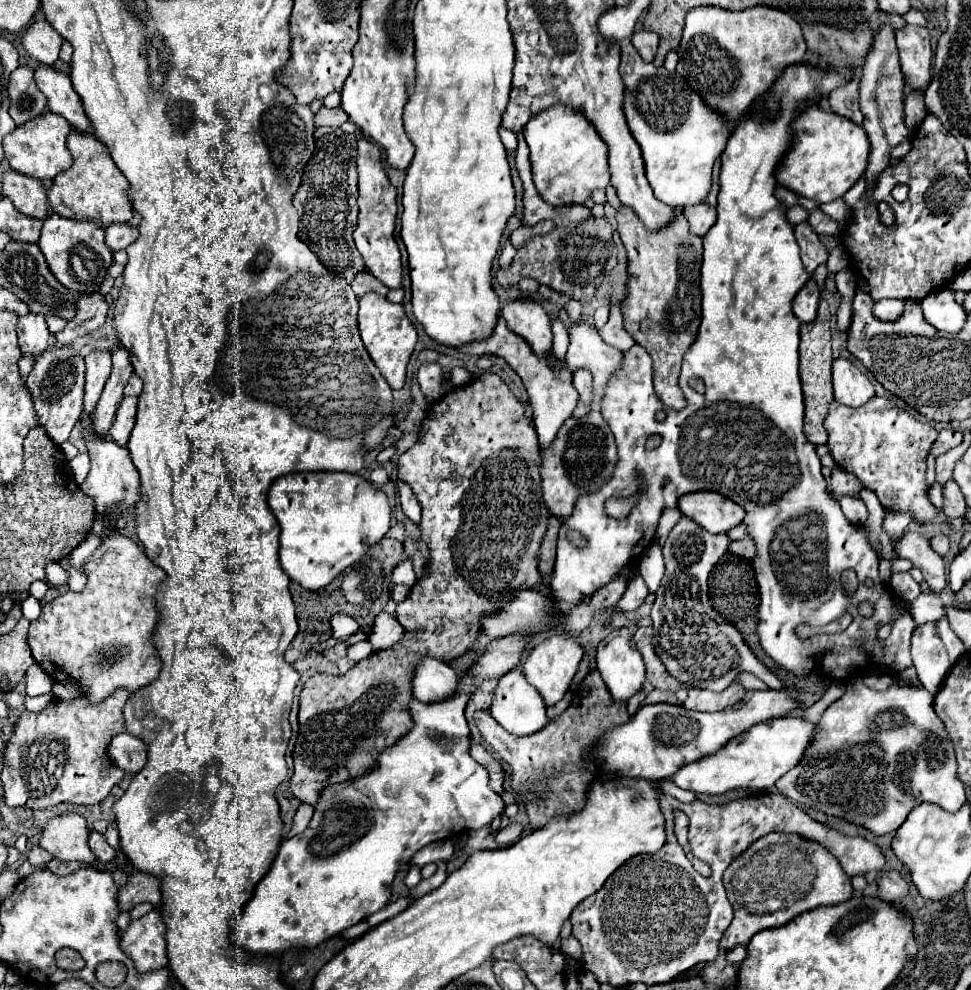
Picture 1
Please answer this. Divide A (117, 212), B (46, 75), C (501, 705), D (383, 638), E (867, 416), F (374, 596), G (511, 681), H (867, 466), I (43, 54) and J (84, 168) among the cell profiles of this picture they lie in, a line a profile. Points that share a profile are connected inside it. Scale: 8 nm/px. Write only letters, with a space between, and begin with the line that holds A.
A J
B
C G
D
E H
F
I

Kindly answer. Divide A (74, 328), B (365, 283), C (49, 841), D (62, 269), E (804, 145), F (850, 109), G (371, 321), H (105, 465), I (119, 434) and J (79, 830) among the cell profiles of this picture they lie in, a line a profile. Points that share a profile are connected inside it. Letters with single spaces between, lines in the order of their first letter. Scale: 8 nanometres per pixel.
A
B
C J
D
E
F
G
H
I

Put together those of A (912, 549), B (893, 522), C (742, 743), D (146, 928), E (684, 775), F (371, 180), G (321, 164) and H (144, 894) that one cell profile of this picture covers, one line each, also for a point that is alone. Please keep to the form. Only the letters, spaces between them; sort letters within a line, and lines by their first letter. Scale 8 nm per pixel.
A
B
C E
D
F
G
H

